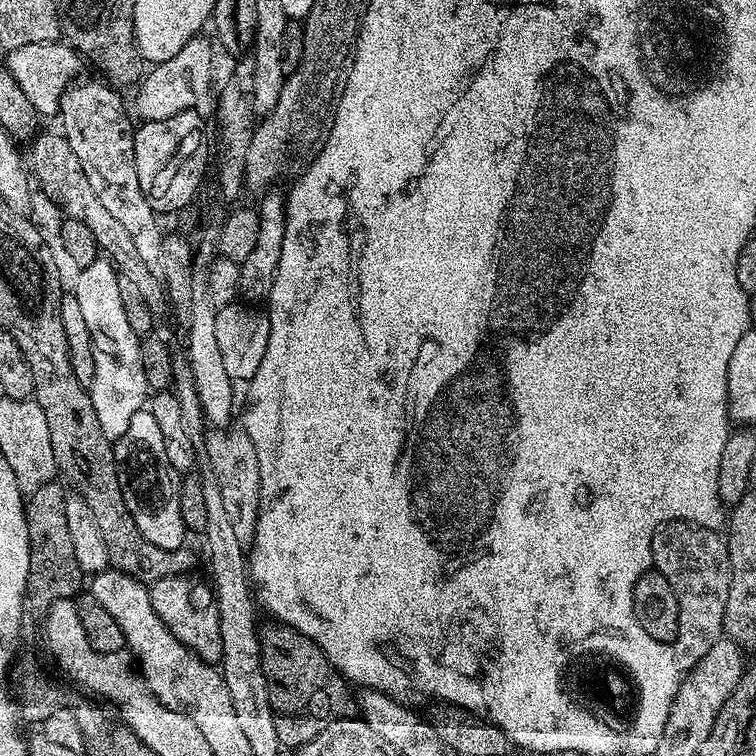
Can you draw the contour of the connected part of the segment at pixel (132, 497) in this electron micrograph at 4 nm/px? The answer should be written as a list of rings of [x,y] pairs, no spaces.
[[[142,410],[130,418],[126,434],[114,441],[114,451],[122,498],[126,498],[126,510],[130,510],[134,526],[138,526],[142,538],[167,552],[185,547],[186,529],[180,513],[182,476],[174,470],[174,466],[170,466],[170,458],[166,458],[162,430],[158,430],[158,422],[151,410]]]

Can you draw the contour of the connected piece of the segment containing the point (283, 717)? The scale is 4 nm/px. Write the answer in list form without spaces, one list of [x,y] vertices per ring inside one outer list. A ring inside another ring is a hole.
[[[288,624],[272,627],[276,628],[268,628],[265,632],[263,629],[259,633],[259,637],[260,651],[264,662],[264,676],[268,679],[268,687],[272,693],[274,730],[285,749],[295,750],[315,738],[332,720],[355,717],[358,709],[349,681],[345,680],[333,668],[324,651],[316,643],[303,636],[298,630],[291,628]]]

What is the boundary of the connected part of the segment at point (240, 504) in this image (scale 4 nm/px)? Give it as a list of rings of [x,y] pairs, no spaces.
[[[243,426],[232,427],[213,427],[205,435],[204,441],[210,466],[214,466],[214,474],[218,477],[218,490],[222,490],[222,503],[230,514],[230,522],[234,522],[234,534],[238,534],[241,544],[248,546],[256,537],[256,515],[260,509],[260,463],[250,434],[246,434]]]

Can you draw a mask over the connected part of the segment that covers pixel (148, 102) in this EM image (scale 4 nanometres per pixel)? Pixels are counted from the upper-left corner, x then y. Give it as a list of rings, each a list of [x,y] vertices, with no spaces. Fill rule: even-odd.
[[[198,34],[174,54],[166,62],[155,65],[152,73],[145,75],[138,85],[140,93],[136,96],[136,108],[140,111],[139,119],[161,120],[171,118],[174,114],[191,112],[197,107],[196,103],[208,92],[212,84],[212,44],[204,34]]]

